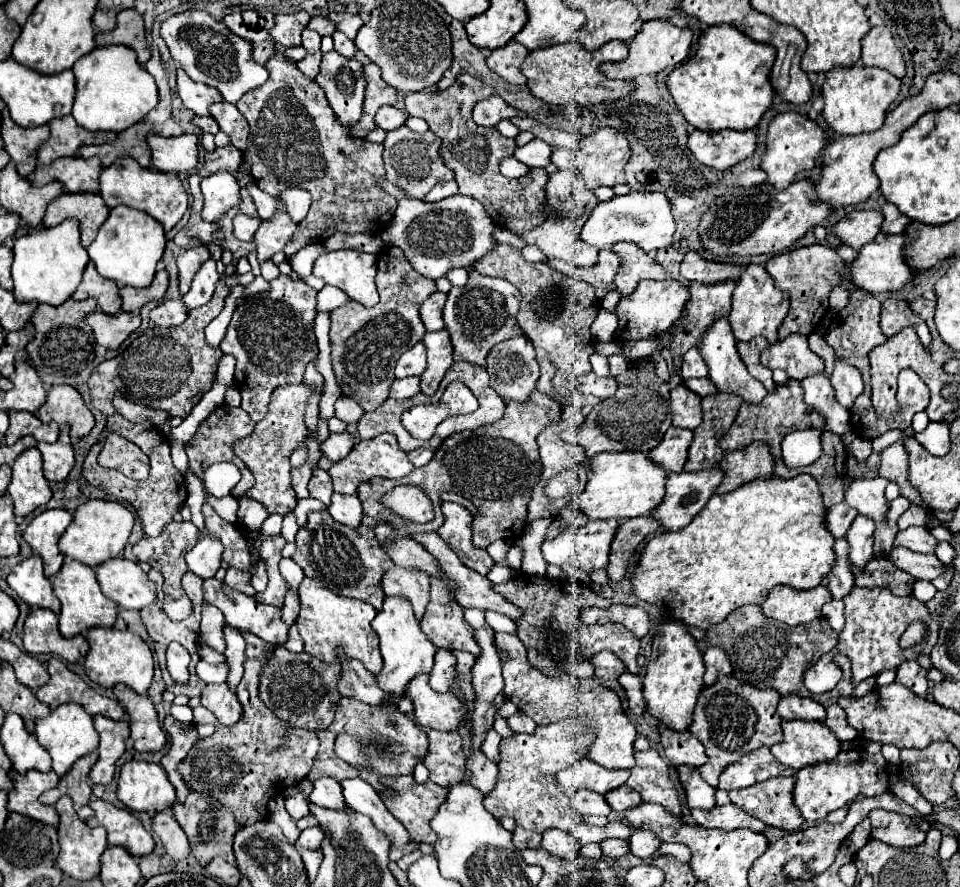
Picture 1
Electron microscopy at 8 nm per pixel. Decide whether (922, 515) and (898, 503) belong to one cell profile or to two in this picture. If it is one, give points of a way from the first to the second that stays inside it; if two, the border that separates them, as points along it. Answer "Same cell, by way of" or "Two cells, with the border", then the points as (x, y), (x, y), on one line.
Two cells, with the border (896, 525), (898, 519), (909, 509), (910, 504)

